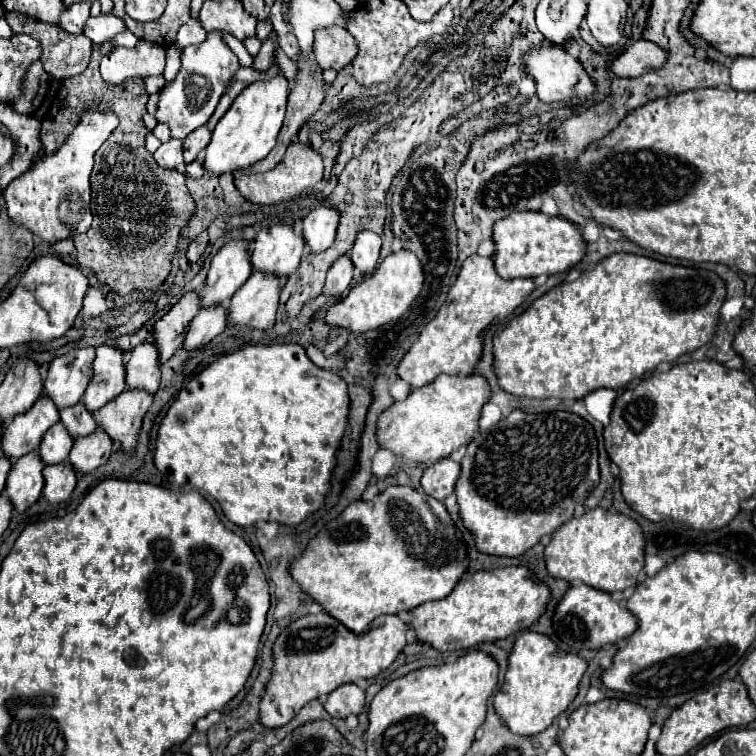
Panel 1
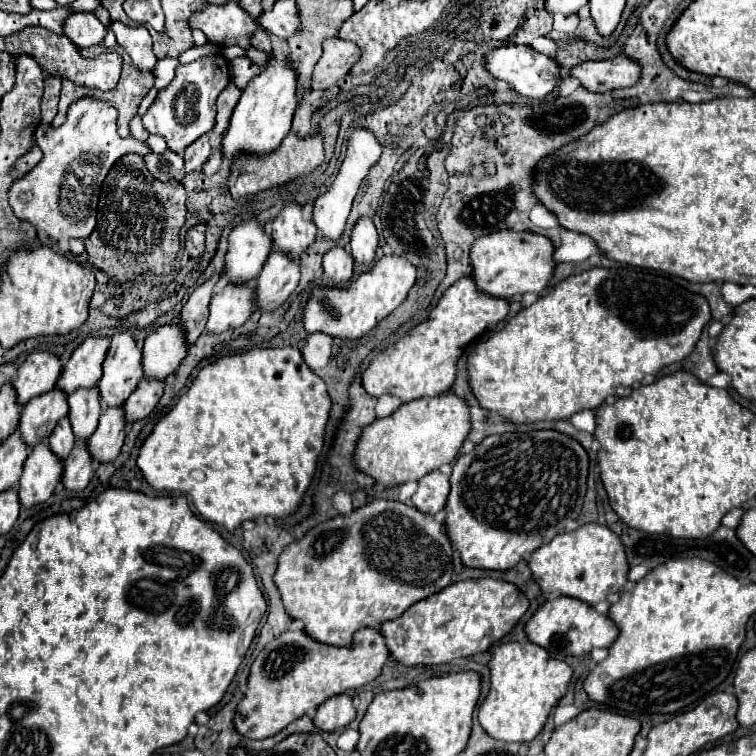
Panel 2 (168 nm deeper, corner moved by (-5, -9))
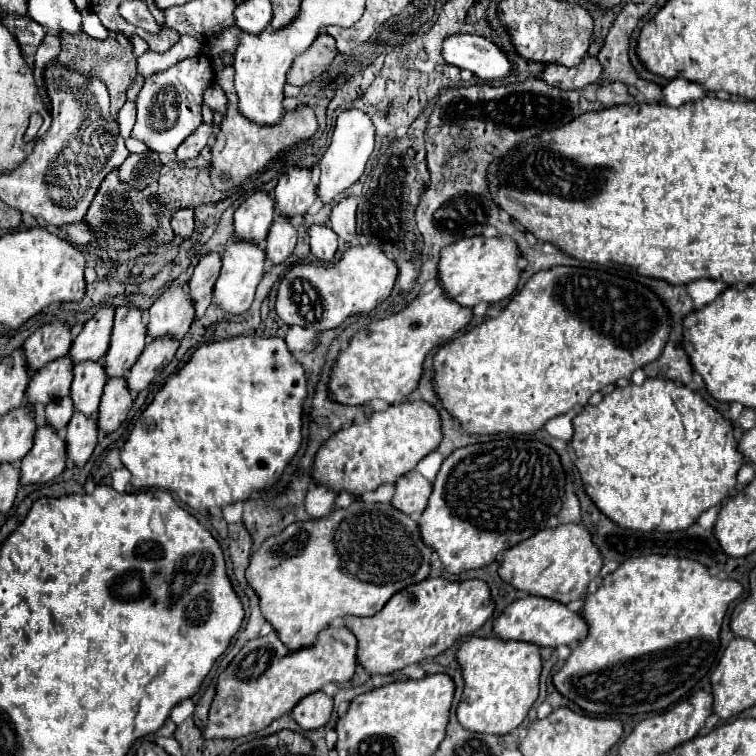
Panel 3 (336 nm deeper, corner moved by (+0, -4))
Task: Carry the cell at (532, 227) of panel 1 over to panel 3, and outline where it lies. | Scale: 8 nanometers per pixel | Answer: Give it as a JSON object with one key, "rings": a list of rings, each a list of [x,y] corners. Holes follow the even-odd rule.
{"rings":[[[508,235],[502,237],[464,237],[456,241],[454,245],[448,245],[442,249],[440,257],[440,281],[454,301],[458,301],[464,307],[474,307],[480,301],[498,303],[506,297],[510,297],[522,277],[522,269],[516,265],[522,259],[522,253],[516,245],[516,241]]]}

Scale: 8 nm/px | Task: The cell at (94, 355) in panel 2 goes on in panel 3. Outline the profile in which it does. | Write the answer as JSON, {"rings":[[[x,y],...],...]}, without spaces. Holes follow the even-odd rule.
{"rings":[[[102,307],[96,315],[82,327],[78,337],[72,341],[68,357],[72,365],[82,361],[100,361],[110,345],[110,331],[112,331],[112,317],[114,307]]]}

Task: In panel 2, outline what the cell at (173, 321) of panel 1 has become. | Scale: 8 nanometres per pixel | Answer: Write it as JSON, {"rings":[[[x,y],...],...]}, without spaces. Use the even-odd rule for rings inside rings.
{"rings":[[[213,274],[207,282],[197,286],[181,310],[181,324],[185,328],[189,346],[195,344],[199,334],[205,330],[205,322],[207,322],[207,314],[209,314],[209,302],[211,302],[213,286],[217,284],[217,280],[219,280],[219,274]]]}

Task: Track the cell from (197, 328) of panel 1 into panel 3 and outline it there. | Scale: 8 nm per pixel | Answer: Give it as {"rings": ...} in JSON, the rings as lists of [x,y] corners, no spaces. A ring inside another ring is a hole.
{"rings":[[[232,241],[226,245],[222,253],[222,271],[214,285],[214,303],[232,315],[240,315],[250,309],[256,293],[256,285],[260,283],[266,267],[266,255],[260,245],[238,245],[238,241]]]}

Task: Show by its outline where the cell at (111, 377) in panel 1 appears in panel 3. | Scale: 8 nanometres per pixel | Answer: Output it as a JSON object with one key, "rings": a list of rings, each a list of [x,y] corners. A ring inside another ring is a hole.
{"rings":[[[128,305],[118,307],[114,315],[110,349],[102,361],[108,377],[126,377],[144,347],[146,327],[142,323],[142,311]]]}

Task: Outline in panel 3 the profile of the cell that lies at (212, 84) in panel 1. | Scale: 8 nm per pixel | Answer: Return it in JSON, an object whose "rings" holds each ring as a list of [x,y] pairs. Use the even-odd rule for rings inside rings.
{"rings":[[[206,55],[188,57],[174,67],[154,73],[146,79],[142,91],[136,97],[136,125],[132,129],[132,137],[140,139],[148,145],[148,149],[156,153],[174,153],[180,143],[202,125],[202,105],[204,105],[204,89],[214,83],[214,65]]]}

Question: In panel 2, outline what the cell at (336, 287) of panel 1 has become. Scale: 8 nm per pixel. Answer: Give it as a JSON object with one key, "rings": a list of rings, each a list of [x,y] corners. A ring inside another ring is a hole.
{"rings":[[[333,246],[323,256],[323,270],[329,282],[347,284],[353,276],[353,256],[345,248]]]}

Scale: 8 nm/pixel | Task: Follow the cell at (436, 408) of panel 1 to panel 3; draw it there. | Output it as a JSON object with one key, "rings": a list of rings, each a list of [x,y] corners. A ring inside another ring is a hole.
{"rings":[[[404,401],[386,411],[372,413],[366,423],[350,425],[334,433],[318,451],[314,461],[314,479],[334,491],[362,495],[378,489],[382,483],[396,483],[400,475],[410,473],[420,459],[432,453],[442,441],[440,411],[426,401]]]}

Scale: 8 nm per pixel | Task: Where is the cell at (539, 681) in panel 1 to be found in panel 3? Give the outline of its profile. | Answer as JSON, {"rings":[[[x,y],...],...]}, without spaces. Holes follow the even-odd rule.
{"rings":[[[474,637],[464,641],[458,651],[464,671],[464,695],[456,709],[464,729],[490,735],[514,731],[526,717],[540,693],[542,657],[540,647],[524,641],[504,641],[500,637]]]}

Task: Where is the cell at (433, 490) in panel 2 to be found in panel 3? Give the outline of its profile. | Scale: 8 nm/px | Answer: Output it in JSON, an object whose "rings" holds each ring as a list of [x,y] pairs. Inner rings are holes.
{"rings":[[[410,471],[396,481],[396,493],[392,503],[396,509],[408,515],[422,513],[428,505],[430,493],[432,493],[432,481],[422,477],[418,471]]]}

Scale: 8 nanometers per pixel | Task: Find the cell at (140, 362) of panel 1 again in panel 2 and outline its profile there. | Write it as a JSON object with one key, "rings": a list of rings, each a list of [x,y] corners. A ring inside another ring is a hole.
{"rings":[[[179,320],[153,330],[143,346],[143,370],[147,378],[165,380],[187,356],[185,330]]]}

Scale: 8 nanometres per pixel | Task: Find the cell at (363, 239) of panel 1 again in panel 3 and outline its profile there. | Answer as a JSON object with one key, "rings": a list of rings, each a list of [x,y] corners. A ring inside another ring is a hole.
{"rings":[[[348,197],[342,199],[330,215],[330,227],[334,229],[334,233],[344,241],[350,243],[352,239],[356,239],[356,199]]]}

